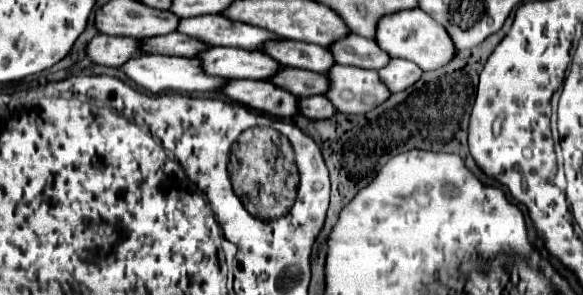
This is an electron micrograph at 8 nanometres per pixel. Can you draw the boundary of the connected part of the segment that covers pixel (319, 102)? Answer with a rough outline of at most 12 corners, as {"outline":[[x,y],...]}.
{"outline":[[328,97],[300,99],[302,115],[326,119],[336,113]]}

